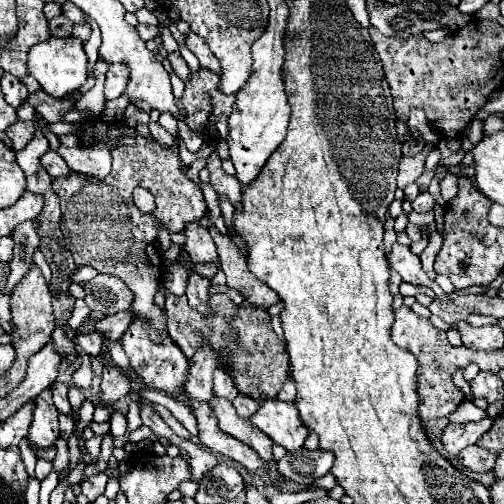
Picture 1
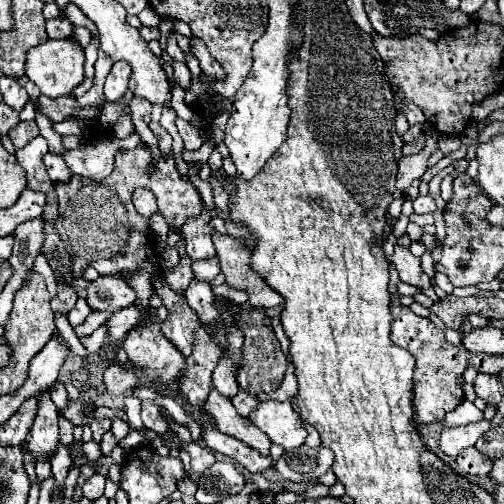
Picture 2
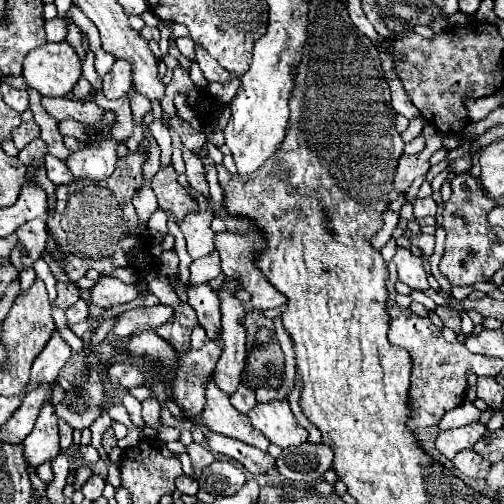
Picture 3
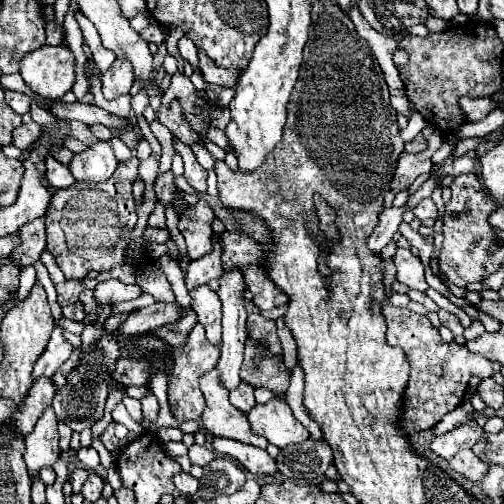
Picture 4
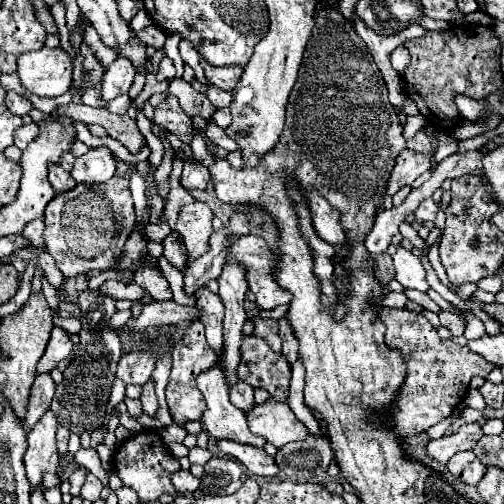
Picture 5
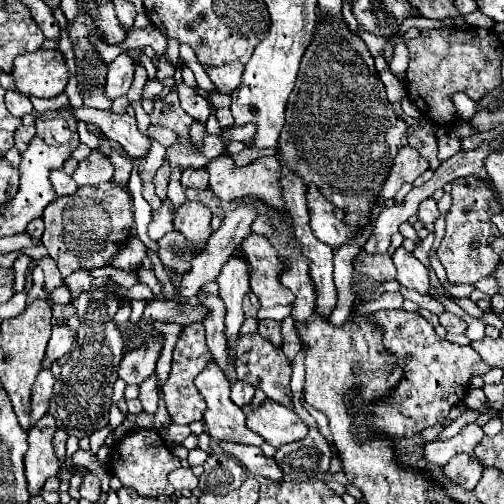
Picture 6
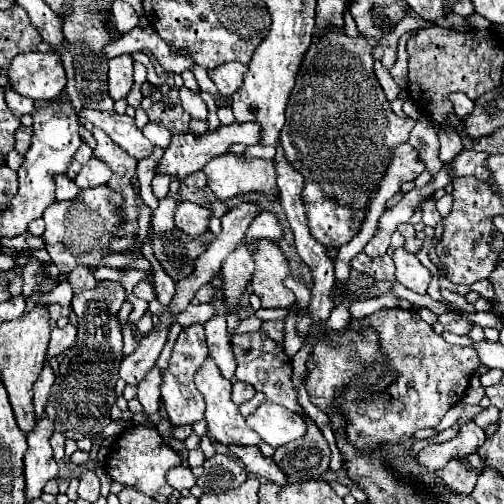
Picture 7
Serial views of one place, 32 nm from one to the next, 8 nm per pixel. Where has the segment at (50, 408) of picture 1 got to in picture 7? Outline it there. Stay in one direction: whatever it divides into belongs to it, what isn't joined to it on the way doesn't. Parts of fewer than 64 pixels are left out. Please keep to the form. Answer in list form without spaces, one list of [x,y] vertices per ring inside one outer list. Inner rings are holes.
[[[44,416],[36,422],[28,434],[28,452],[24,454],[24,478],[28,500],[40,498],[44,484],[58,476],[58,462],[52,456],[50,436],[54,434],[54,422]]]

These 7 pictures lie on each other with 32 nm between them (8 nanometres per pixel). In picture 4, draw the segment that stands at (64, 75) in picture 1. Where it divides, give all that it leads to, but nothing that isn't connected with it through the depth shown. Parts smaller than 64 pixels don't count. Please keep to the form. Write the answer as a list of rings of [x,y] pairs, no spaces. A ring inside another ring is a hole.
[[[44,44],[42,48],[28,52],[28,56],[24,56],[24,60],[20,64],[20,74],[22,74],[24,82],[28,84],[28,88],[32,92],[36,92],[38,96],[50,98],[50,100],[62,98],[76,82],[76,58],[66,44],[60,44],[60,46]]]

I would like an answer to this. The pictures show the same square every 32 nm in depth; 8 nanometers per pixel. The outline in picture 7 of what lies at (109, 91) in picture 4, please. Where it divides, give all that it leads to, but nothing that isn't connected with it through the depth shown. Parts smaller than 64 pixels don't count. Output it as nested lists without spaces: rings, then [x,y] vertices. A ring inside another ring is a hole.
[[[122,54],[112,58],[108,66],[108,94],[112,100],[120,100],[128,94],[134,83],[134,60],[130,54]]]

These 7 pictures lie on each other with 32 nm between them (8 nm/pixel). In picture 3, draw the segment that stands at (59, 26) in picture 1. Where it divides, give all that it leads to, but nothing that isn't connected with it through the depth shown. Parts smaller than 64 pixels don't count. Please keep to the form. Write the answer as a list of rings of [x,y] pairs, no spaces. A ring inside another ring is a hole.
[[[55,18],[45,22],[45,32],[48,42],[60,42],[65,40],[68,27],[65,19]]]

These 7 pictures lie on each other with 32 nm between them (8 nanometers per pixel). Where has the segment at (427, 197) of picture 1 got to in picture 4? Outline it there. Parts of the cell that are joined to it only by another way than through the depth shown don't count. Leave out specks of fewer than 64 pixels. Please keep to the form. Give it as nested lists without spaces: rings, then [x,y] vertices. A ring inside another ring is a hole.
[[[426,198],[426,200],[422,200],[416,208],[414,208],[414,216],[418,218],[418,220],[426,220],[426,218],[436,218],[438,216],[438,208],[436,208],[436,204],[432,202],[432,198]]]

